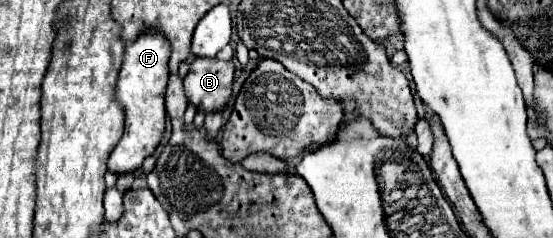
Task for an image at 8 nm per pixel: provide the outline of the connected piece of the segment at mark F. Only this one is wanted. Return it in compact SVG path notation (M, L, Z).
M143 31L133 43L125 47L123 67L117 81L117 99L125 107L125 133L111 151L109 171L121 175L143 165L145 157L153 155L165 131L165 89L169 83L169 55L171 45L159 31Z

